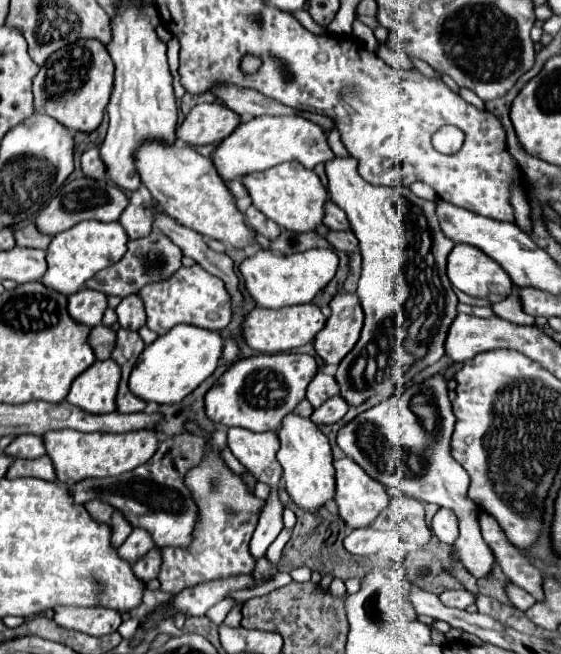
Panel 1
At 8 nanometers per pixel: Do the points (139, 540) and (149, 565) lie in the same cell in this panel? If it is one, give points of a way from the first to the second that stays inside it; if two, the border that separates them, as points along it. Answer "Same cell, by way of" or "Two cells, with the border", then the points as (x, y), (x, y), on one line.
Two cells, with the border (132, 566), (135, 563), (137, 563), (137, 561), (140, 561), (147, 553), (149, 553), (150, 550), (153, 550), (156, 546)

